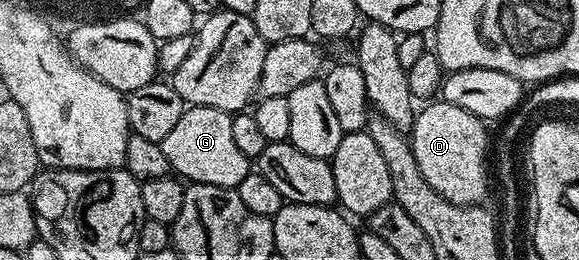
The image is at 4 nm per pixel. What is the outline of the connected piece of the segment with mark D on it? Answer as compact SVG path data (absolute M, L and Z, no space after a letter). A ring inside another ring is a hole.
M441 99L423 105L417 110L408 136L424 179L440 196L457 205L485 202L487 122Z

